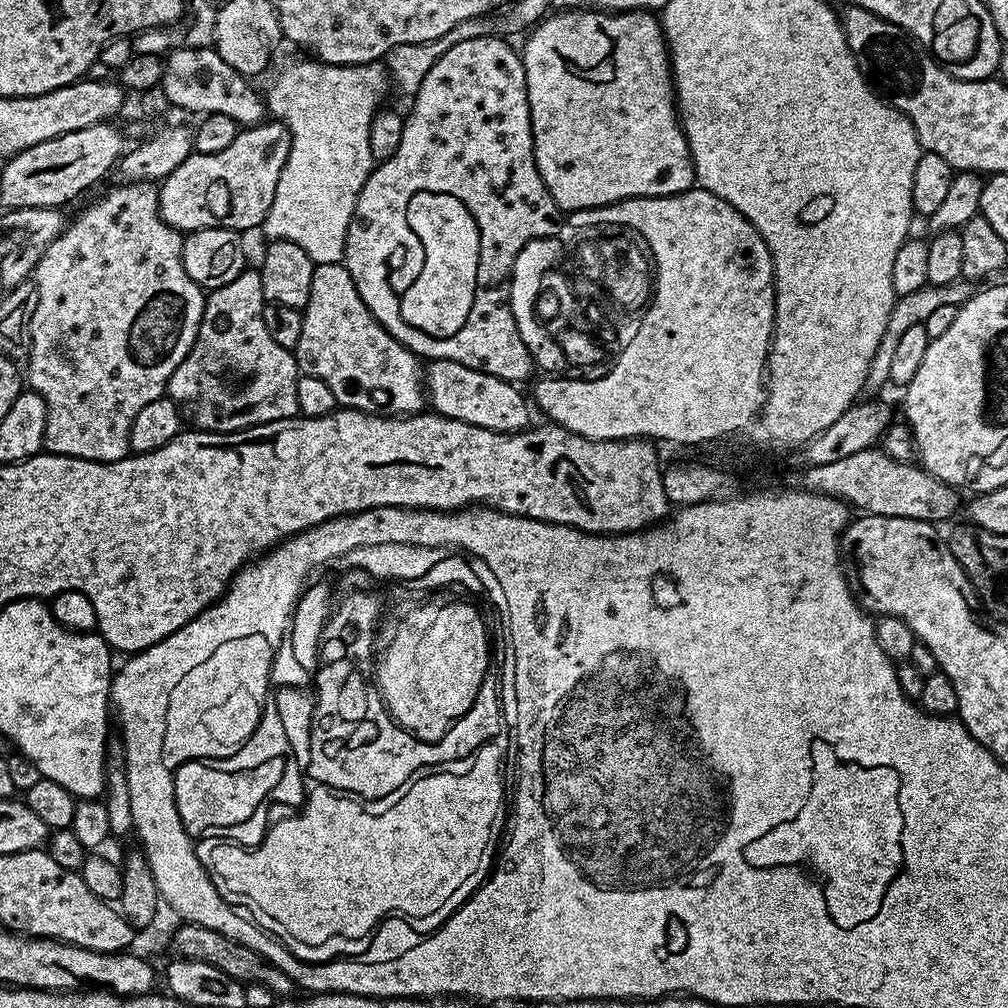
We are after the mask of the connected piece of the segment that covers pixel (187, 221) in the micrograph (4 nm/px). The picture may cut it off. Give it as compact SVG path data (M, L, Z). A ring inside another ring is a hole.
M272 118L245 127L218 154L193 151L159 185L161 218L181 234L203 228L259 229L270 210L270 202L274 202L274 190L278 190L278 178L282 166L286 166L291 141L288 127Z

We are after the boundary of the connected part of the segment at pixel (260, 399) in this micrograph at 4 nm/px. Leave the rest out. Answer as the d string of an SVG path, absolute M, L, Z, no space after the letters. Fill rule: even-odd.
M256 270L242 271L234 282L226 282L226 286L218 286L207 293L194 346L178 370L174 370L166 389L167 399L180 405L187 419L189 416L199 431L241 432L243 428L253 428L275 420L291 420L297 415L296 358L289 349L278 346L278 342L270 338L264 321L265 303L262 278Z

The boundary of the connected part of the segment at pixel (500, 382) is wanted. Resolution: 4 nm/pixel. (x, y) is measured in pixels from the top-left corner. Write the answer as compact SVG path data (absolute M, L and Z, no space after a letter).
M428 360L423 373L426 400L431 411L451 420L482 426L495 432L522 432L529 427L529 397L527 400L519 392L521 389L509 380L494 378L494 374L479 372L453 360Z

